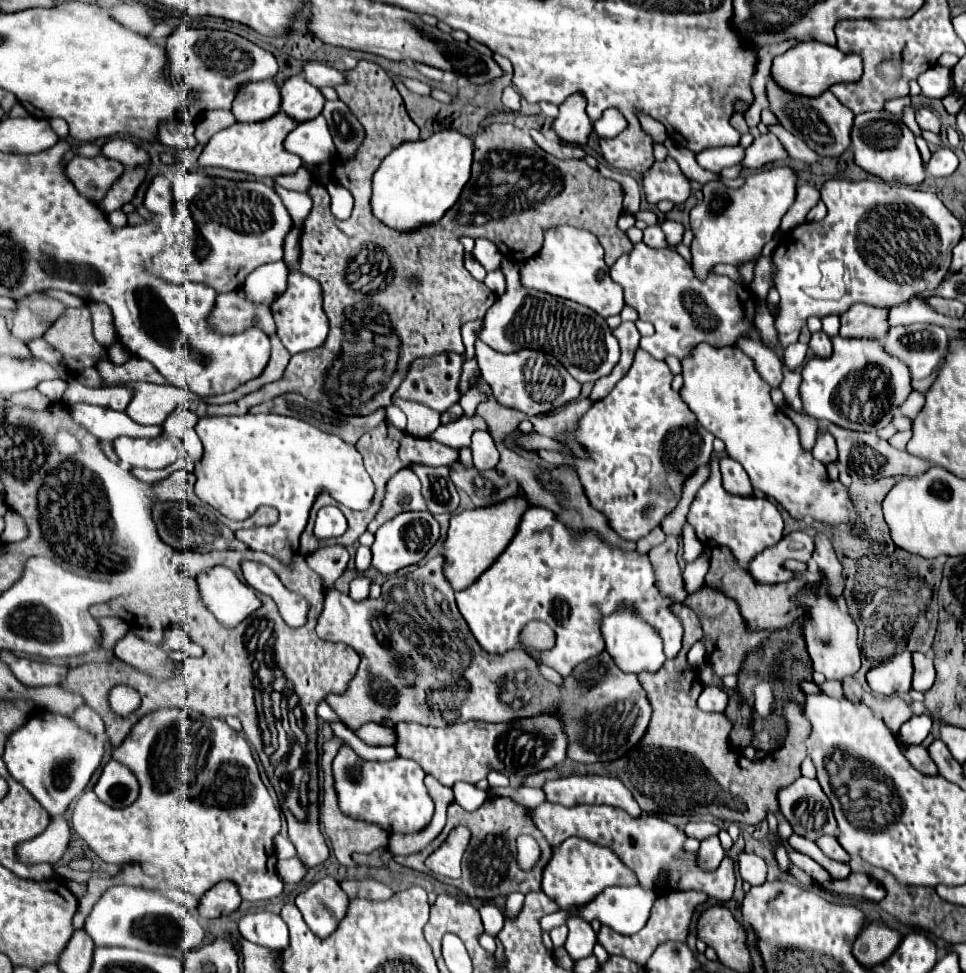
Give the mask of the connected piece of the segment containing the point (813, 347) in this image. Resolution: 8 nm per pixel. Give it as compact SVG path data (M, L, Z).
M815 332L809 340L809 350L817 356L817 358L829 358L831 356L831 340L825 332Z

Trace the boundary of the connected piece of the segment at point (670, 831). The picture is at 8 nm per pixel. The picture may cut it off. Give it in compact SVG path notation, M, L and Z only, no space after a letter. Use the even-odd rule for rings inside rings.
M543 802L531 810L531 820L537 826L537 830L543 832L543 836L553 848L563 844L571 836L577 836L601 846L609 846L637 874L639 884L643 888L651 888L659 894L671 888L691 888L691 890L699 890L709 896L715 896L719 900L729 900L733 894L733 886L735 886L733 860L725 858L715 872L703 872L695 864L695 854L683 854L681 850L681 844L687 840L687 836L681 830L677 830L673 824L653 814L631 818L621 808L611 808L611 806L581 804L581 806L565 808L561 804ZM665 868L669 870L669 880L667 884L661 884L659 874Z

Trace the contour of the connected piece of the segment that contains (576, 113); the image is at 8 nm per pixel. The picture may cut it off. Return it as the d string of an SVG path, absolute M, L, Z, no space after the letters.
M579 94L569 96L565 104L559 106L559 116L553 122L553 132L565 144L577 144L577 146L587 144L587 136L591 132L591 120L585 114L583 96Z

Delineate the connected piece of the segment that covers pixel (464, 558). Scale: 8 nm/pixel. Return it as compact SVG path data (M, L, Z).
M515 496L515 500L505 500L503 504L491 508L465 510L461 514L451 516L447 538L441 548L441 556L445 558L443 574L451 584L453 592L471 586L473 580L477 580L477 576L483 574L497 560L497 556L507 548L507 544L515 536L519 520L527 508L529 504L525 500L519 500L519 496Z

